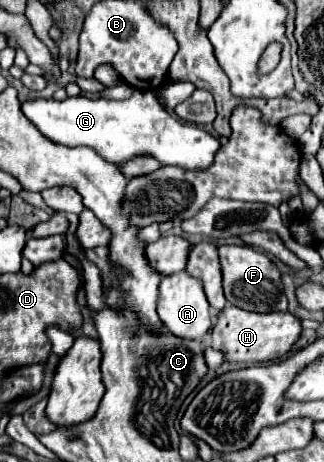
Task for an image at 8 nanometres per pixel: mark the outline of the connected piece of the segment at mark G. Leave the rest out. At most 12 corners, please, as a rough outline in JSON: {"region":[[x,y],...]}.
{"region":[[153,91],[125,101],[37,99],[25,117],[57,145],[113,165],[151,155],[209,169],[217,137]]}

